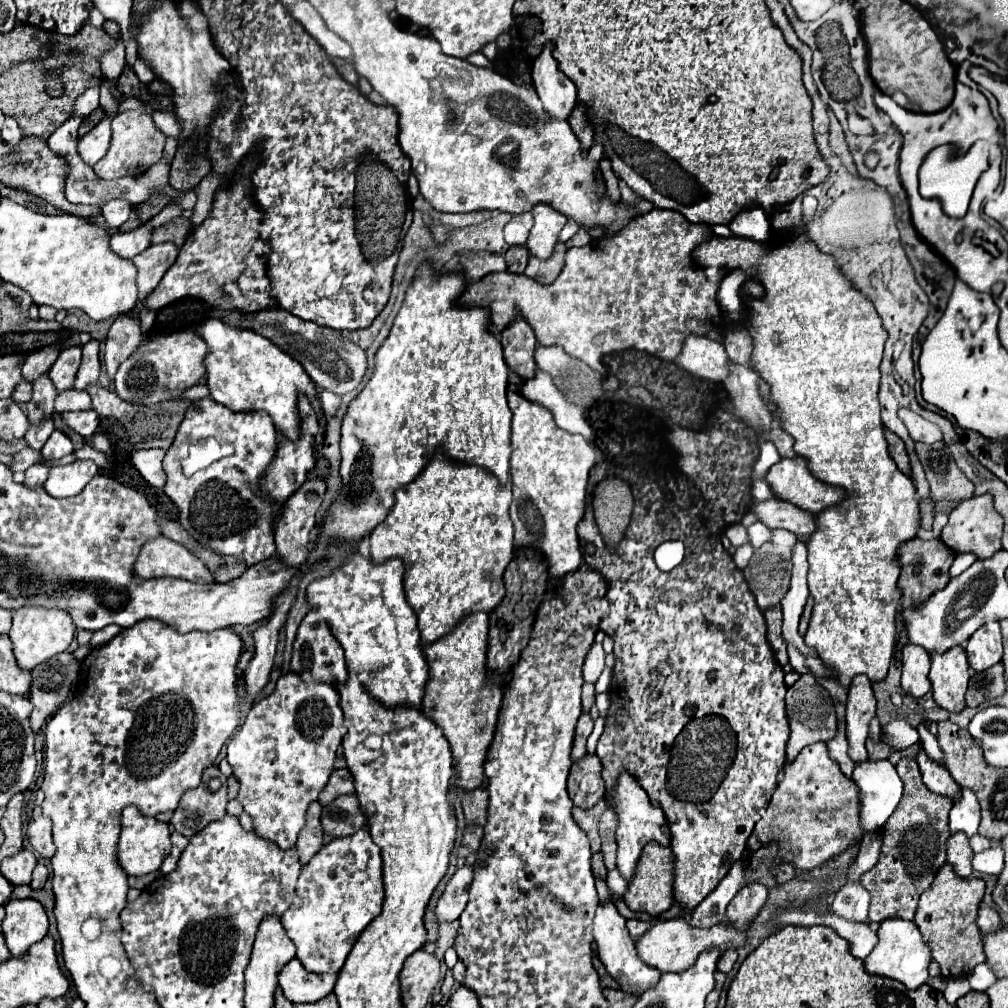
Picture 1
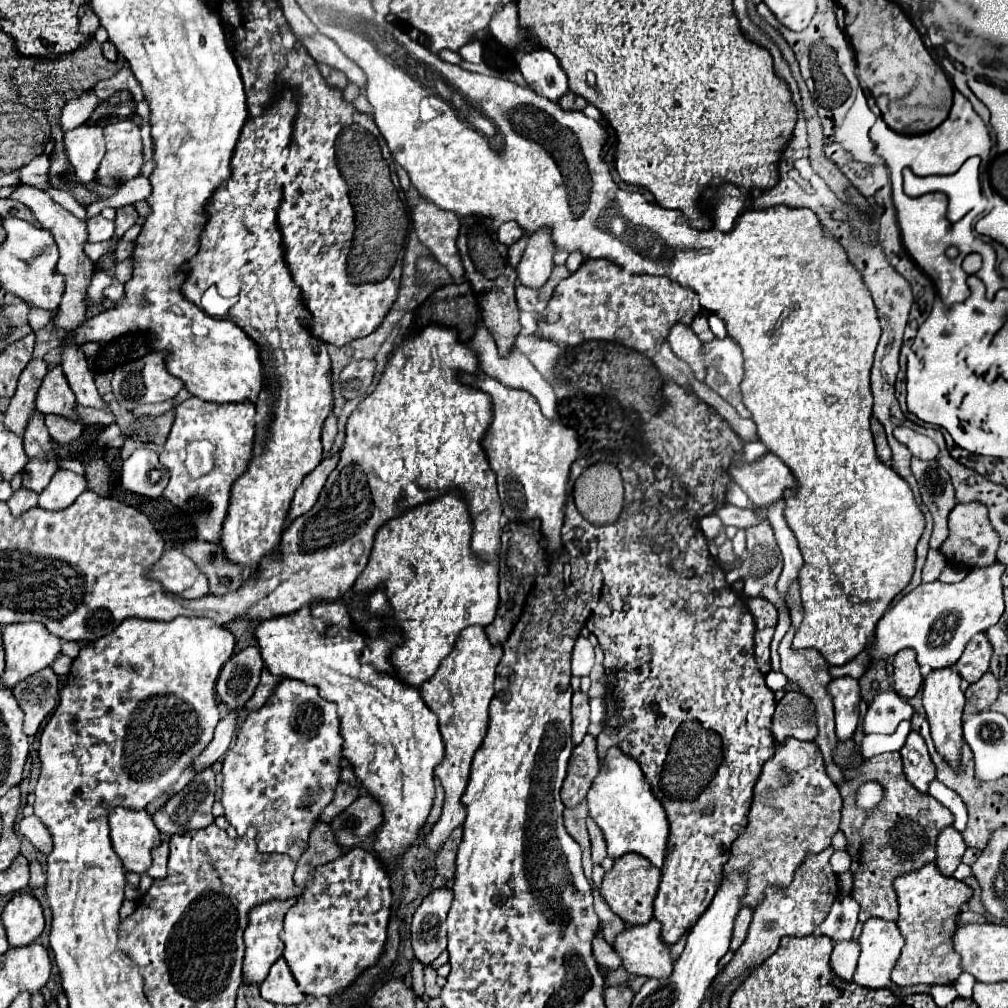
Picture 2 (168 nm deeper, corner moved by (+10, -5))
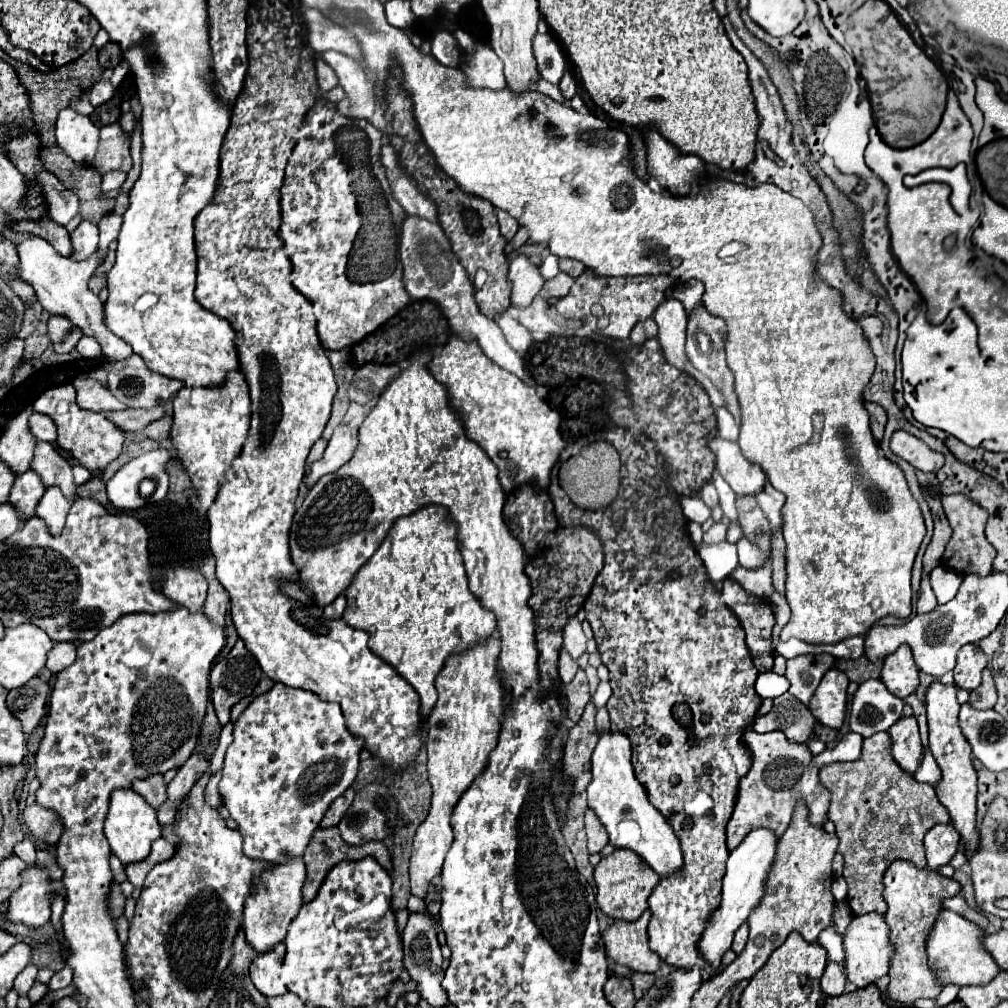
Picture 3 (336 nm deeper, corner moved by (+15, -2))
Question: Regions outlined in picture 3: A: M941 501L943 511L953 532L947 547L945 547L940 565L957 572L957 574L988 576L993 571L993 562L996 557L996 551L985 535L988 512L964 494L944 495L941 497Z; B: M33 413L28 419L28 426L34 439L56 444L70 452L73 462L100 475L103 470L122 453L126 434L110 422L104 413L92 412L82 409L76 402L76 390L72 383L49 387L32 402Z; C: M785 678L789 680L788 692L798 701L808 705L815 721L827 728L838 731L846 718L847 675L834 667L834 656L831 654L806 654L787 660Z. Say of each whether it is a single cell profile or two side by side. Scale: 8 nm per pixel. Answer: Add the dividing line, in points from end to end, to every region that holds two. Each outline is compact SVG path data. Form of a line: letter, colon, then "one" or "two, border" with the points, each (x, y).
A: one
B: two, border (33, 411), (44, 413), (52, 421), (56, 427), (55, 443)
C: two, border (833, 667), (822, 676), (810, 697), (809, 704)

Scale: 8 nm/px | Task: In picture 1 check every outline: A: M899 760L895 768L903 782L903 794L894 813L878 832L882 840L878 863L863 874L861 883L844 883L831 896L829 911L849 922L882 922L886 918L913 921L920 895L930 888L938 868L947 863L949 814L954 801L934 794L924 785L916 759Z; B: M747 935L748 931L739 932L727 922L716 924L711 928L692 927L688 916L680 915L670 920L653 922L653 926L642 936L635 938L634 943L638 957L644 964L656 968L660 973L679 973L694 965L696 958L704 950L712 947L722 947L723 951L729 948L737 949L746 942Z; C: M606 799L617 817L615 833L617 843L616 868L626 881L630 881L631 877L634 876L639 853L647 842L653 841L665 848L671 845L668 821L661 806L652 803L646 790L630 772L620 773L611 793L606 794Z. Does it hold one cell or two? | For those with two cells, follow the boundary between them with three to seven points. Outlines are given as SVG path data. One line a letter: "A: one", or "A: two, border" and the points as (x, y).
A: two, border (861, 883), (870, 894), (868, 905), (869, 920)
B: one
C: one

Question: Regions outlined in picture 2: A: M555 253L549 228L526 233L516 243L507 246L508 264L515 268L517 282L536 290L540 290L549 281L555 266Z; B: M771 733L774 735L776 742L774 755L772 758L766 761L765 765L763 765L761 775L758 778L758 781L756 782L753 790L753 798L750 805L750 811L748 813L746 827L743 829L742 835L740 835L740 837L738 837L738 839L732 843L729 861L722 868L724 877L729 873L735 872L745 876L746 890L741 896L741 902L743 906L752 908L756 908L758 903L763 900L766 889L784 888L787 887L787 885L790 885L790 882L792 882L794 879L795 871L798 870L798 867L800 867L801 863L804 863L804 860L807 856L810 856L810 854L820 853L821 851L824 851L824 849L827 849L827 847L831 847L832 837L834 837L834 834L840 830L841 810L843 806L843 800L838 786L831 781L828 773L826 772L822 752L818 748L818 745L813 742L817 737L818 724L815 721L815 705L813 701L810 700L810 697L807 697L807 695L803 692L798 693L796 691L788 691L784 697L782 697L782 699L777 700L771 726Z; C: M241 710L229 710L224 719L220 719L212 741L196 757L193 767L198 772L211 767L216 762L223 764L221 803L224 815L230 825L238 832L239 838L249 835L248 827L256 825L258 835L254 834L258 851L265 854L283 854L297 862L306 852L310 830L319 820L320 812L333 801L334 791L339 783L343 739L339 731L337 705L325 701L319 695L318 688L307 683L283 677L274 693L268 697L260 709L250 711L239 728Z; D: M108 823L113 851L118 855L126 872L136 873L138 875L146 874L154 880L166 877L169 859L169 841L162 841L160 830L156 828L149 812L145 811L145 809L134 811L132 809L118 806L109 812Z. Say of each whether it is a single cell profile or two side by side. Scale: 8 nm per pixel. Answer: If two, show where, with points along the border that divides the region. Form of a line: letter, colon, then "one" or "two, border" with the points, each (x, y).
A: two, border (528, 233), (525, 248), (516, 268)
B: two, border (812, 742), (788, 737), (781, 743), (776, 743)
C: two, border (237, 728), (230, 746), (225, 751), (221, 760)
D: two, border (161, 840), (150, 853), (151, 864), (145, 873)

